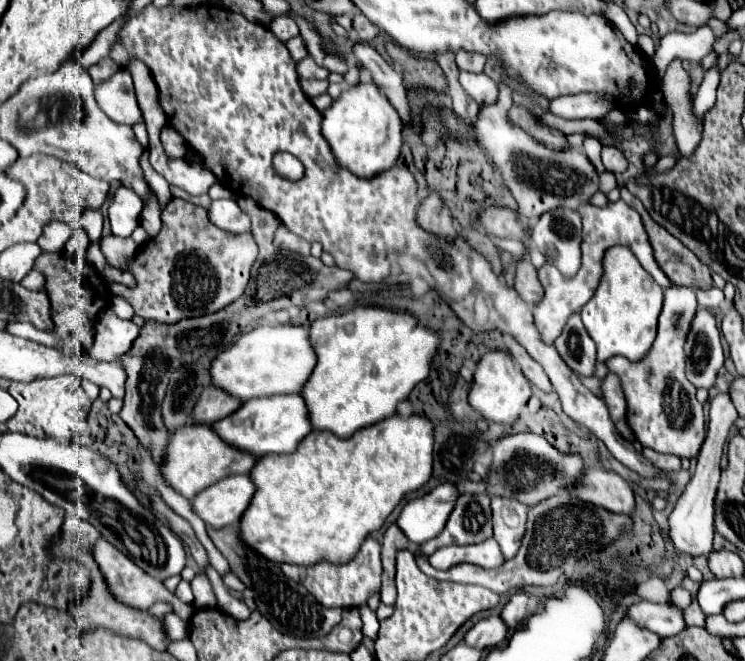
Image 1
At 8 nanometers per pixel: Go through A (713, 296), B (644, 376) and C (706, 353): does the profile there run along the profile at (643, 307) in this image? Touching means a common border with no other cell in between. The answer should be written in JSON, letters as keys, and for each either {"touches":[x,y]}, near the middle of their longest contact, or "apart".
{"A":"apart","B":{"touches":[652,342]},"C":"apart"}

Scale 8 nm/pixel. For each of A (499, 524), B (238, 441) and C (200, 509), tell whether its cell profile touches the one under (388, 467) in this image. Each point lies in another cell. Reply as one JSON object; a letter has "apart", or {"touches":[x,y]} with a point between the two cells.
{"A":"apart","B":{"touches":[288,452]},"C":{"touches":[249,501]}}

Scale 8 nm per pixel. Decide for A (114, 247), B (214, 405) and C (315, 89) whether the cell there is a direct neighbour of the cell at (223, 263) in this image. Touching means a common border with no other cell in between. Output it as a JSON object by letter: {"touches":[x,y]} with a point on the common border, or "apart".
{"A":{"touches":[129,257]},"B":"apart","C":"apart"}

